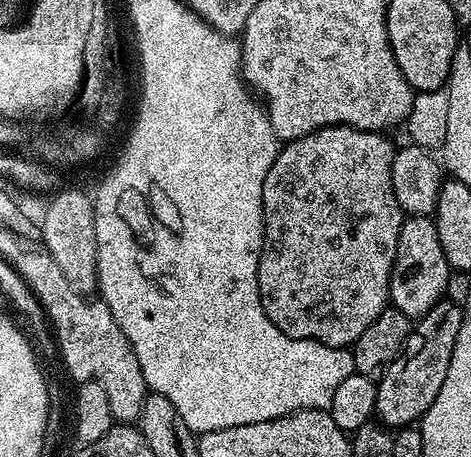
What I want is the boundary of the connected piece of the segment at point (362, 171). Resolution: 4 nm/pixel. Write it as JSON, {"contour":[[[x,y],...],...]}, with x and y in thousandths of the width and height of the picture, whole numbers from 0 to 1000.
{"contour":[[[699,274],[658,291],[650,300],[605,311],[586,337],[582,361],[573,361],[573,379],[565,379],[565,396],[556,405],[556,449],[561,451],[561,534],[552,547],[548,571],[548,632],[552,656],[565,676],[565,694],[626,742],[665,742],[703,759],[745,761],[760,737],[769,737],[777,711],[803,694],[815,674],[826,670],[824,626],[832,604],[837,562],[845,545],[845,510],[860,484],[860,466],[845,449],[845,431],[837,431],[832,403],[832,354],[843,324],[822,304],[822,293],[805,287],[771,287],[758,278]]]}

